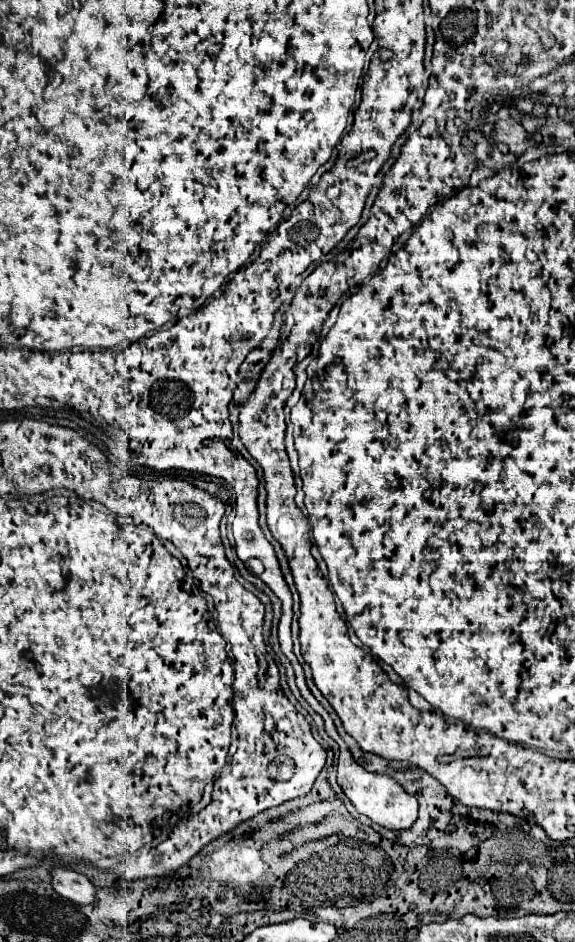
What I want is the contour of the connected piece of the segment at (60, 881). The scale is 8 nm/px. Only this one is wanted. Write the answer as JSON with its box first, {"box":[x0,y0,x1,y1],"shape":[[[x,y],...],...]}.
{"box":[49,866,95,904],"shape":[[[61,866],[51,868],[49,874],[51,874],[51,886],[59,896],[75,904],[91,904],[95,900],[95,886],[87,880],[87,876]]]}

